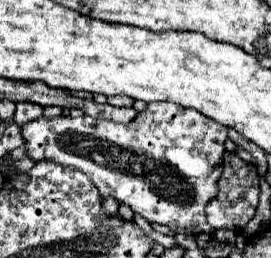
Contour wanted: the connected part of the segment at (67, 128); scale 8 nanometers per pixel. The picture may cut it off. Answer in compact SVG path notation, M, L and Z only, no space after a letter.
M150 102L144 112L138 112L134 120L128 124L118 124L112 120L82 116L56 116L46 118L40 116L28 124L22 124L22 138L26 146L26 154L34 162L52 160L62 166L76 168L84 172L94 186L98 188L102 198L114 198L120 204L128 204L136 214L144 216L150 224L158 222L168 226L174 234L214 234L214 228L206 224L206 204L218 192L216 182L222 174L222 156L224 156L224 140L226 126L202 116L198 110L184 108L174 102Z

